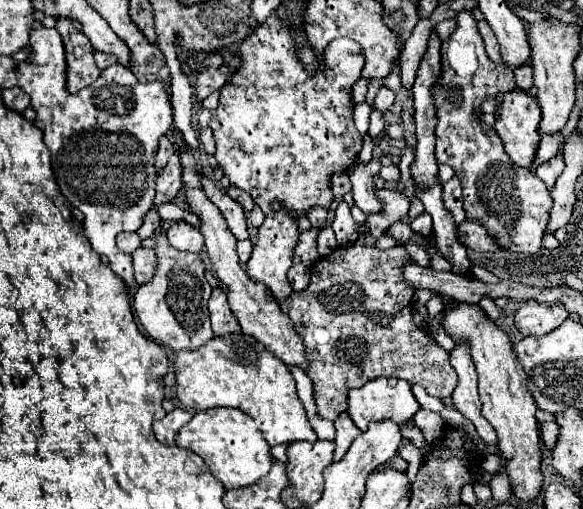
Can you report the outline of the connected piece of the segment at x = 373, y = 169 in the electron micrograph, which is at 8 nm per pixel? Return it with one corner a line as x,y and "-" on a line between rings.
372,158
368,164
362,164
360,160
354,162
354,166
348,170
350,182
352,182
352,196
356,206
362,212
378,212
380,202
376,198
374,190
374,178
378,176
380,170
380,160

